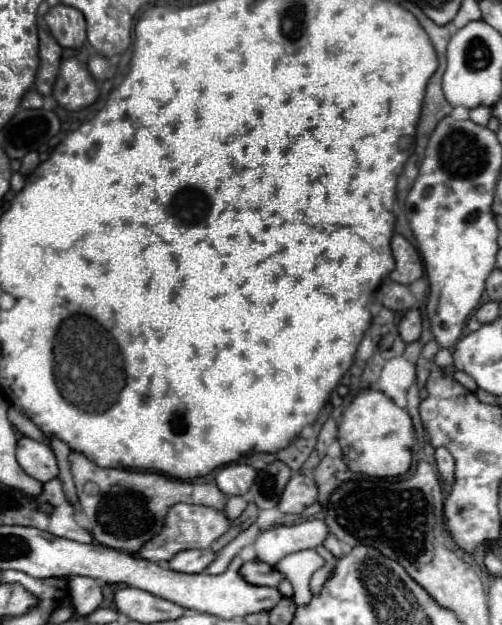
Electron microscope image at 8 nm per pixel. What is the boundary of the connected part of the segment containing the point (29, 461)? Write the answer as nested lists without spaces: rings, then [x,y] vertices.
[[[22,437],[18,441],[18,449],[16,449],[16,459],[20,463],[20,467],[34,479],[38,479],[40,483],[44,483],[46,479],[54,479],[58,477],[58,465],[56,465],[56,457],[52,453],[52,449],[44,443],[38,443],[34,439]]]

